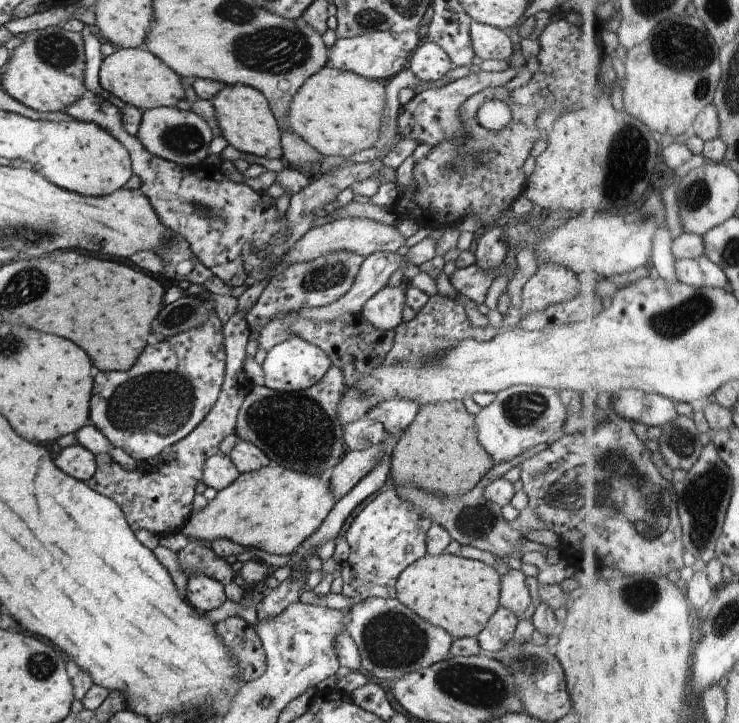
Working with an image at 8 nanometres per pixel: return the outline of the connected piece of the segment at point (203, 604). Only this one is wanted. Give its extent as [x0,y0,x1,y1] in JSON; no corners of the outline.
[186,574,227,613]

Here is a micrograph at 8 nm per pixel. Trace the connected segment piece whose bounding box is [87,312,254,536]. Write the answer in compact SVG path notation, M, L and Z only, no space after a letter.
M236 312L223 324L225 377L218 400L206 418L188 436L171 446L170 462L158 468L134 468L133 471L126 471L111 458L110 453L96 456L96 472L87 485L114 500L133 531L145 529L159 536L181 531L193 511L192 501L196 494L194 489L201 481L204 462L220 452L218 445L226 436L235 434L238 411L254 385L244 371L246 344L251 330L246 315Z

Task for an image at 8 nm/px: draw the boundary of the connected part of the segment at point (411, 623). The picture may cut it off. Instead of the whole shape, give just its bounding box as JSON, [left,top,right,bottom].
[344,598,453,685]

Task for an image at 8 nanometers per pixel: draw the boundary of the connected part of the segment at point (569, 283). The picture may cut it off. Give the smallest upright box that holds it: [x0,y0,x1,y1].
[522,262,580,316]

